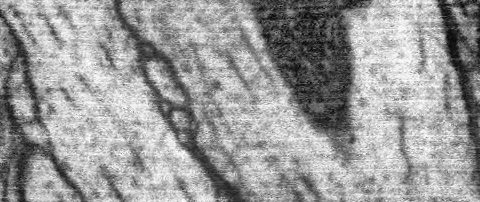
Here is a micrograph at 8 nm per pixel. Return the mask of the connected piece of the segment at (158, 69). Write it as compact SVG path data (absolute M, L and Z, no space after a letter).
M148 58L144 68L146 68L148 82L154 87L161 99L164 98L168 101L173 108L184 109L188 106L186 94L182 92L182 88L174 80L174 74L170 72L170 64L166 64L166 60Z

